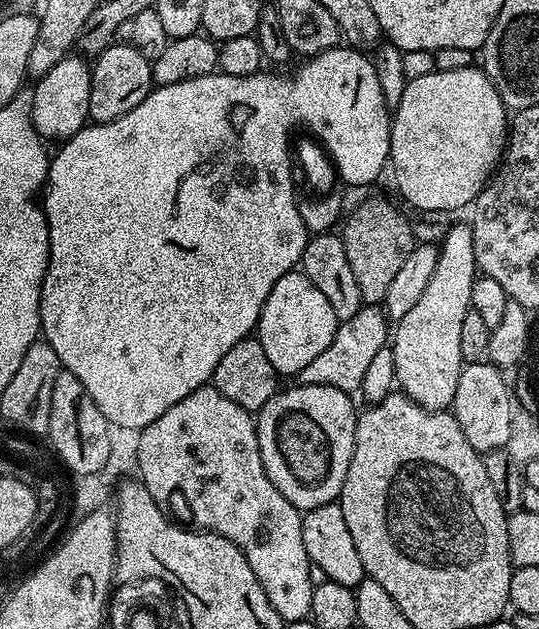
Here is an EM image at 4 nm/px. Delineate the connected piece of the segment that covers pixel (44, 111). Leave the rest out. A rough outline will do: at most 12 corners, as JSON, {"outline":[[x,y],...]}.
{"outline":[[77,54],[31,91],[33,125],[49,142],[86,127],[91,64]]}

